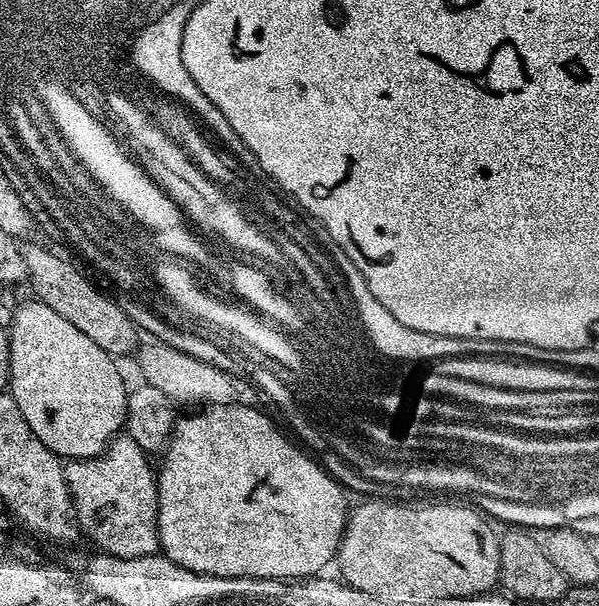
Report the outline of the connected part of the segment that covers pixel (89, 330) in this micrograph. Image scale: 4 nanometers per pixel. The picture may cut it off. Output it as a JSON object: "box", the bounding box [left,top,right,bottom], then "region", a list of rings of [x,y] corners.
{"box":[23,245,138,359],"region":[[[41,245],[24,246],[23,258],[27,281],[33,284],[32,296],[36,300],[51,307],[51,311],[58,315],[63,315],[67,323],[79,327],[79,331],[83,331],[87,339],[99,343],[99,347],[103,347],[103,351],[114,358],[121,359],[124,353],[132,354],[138,348],[134,318],[117,301],[113,302],[107,294],[100,293],[71,262],[64,261],[59,254],[52,253]]]}

